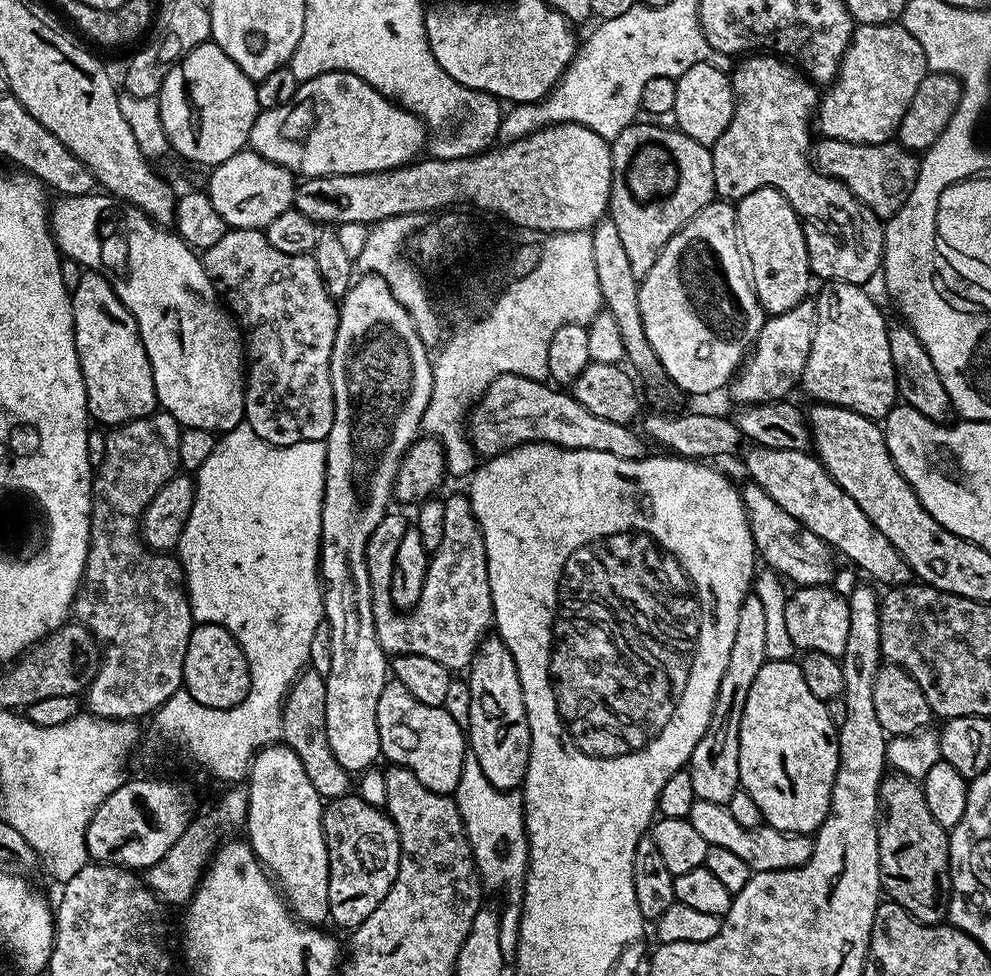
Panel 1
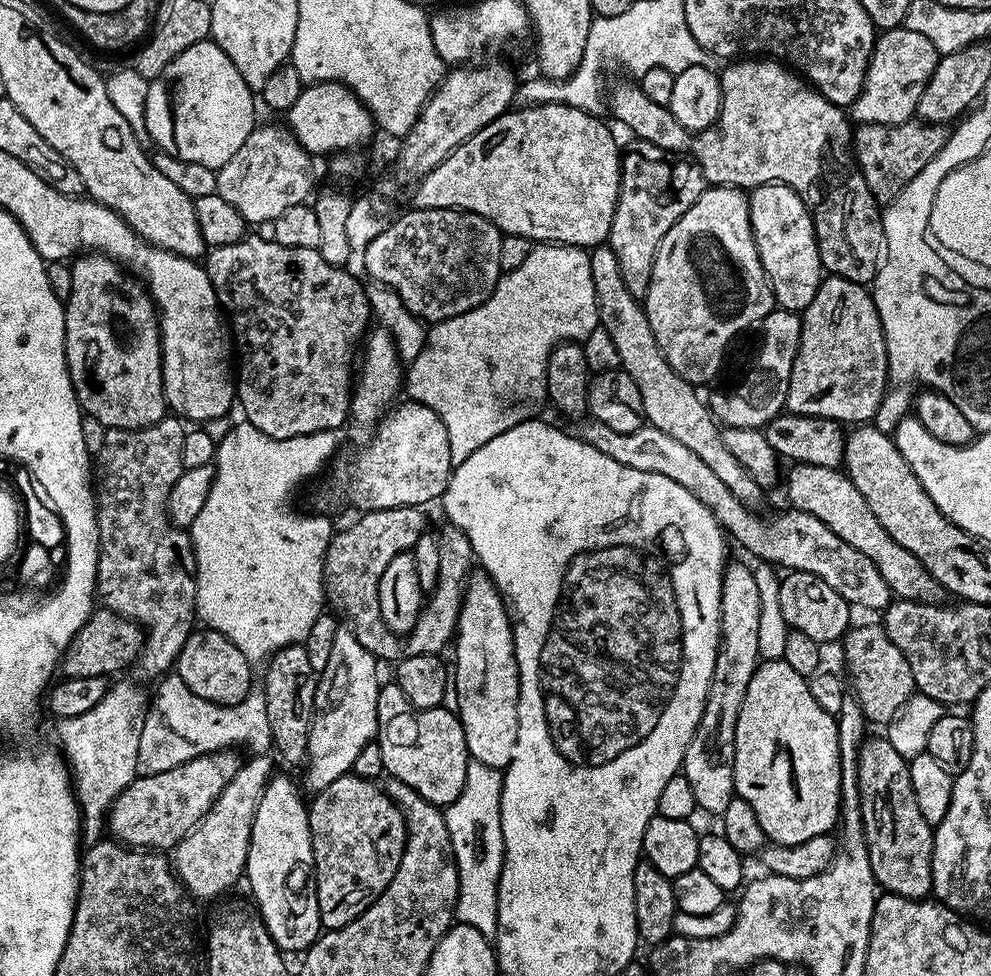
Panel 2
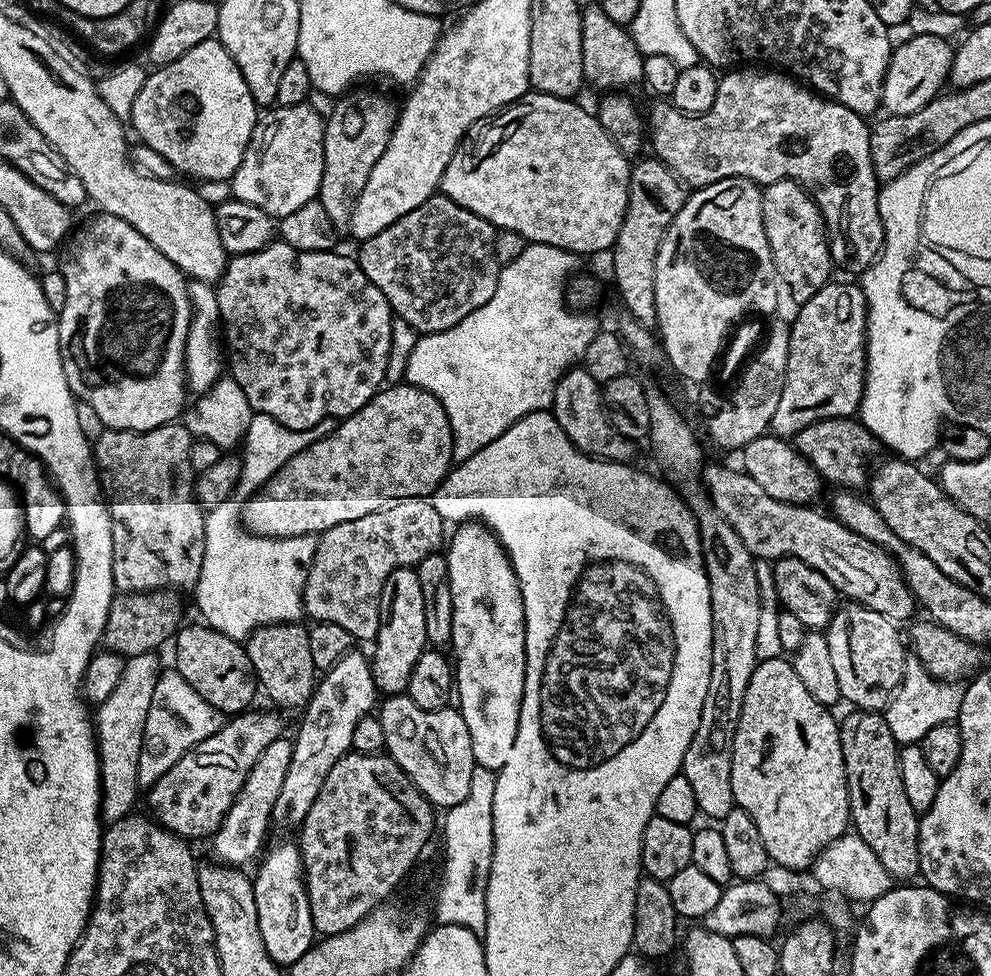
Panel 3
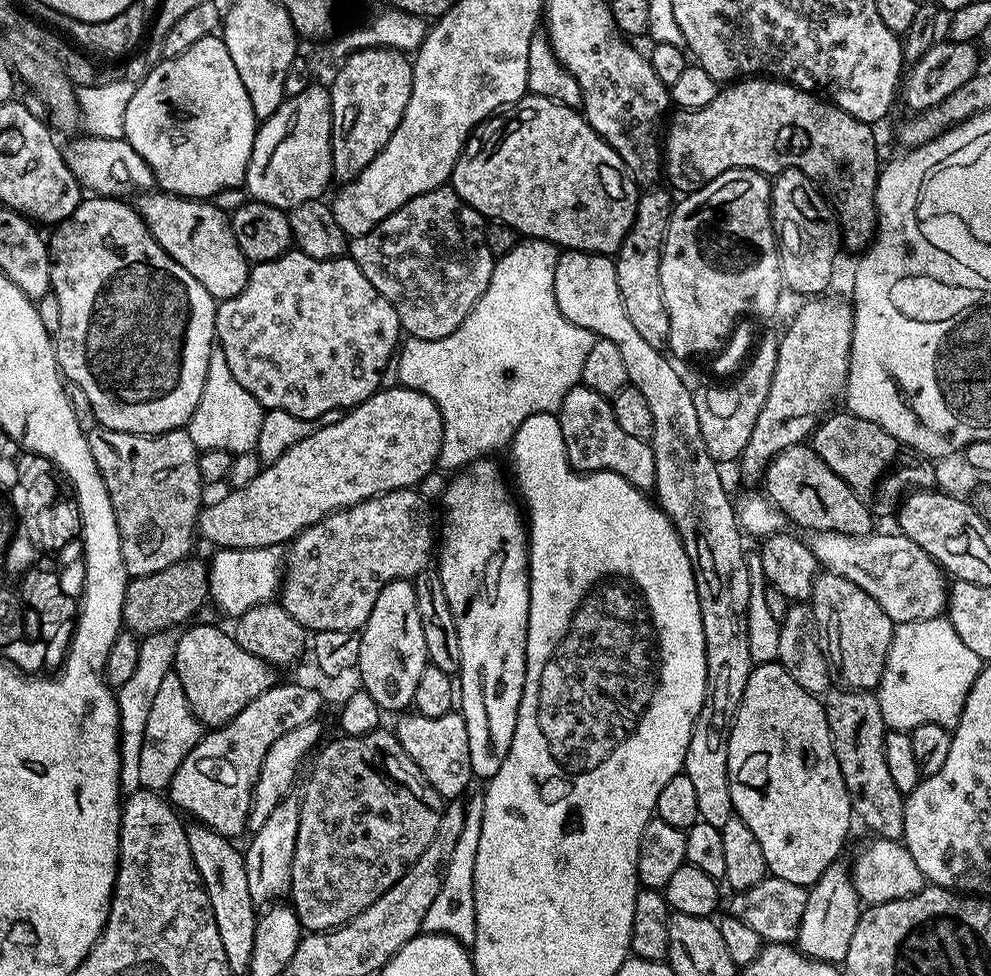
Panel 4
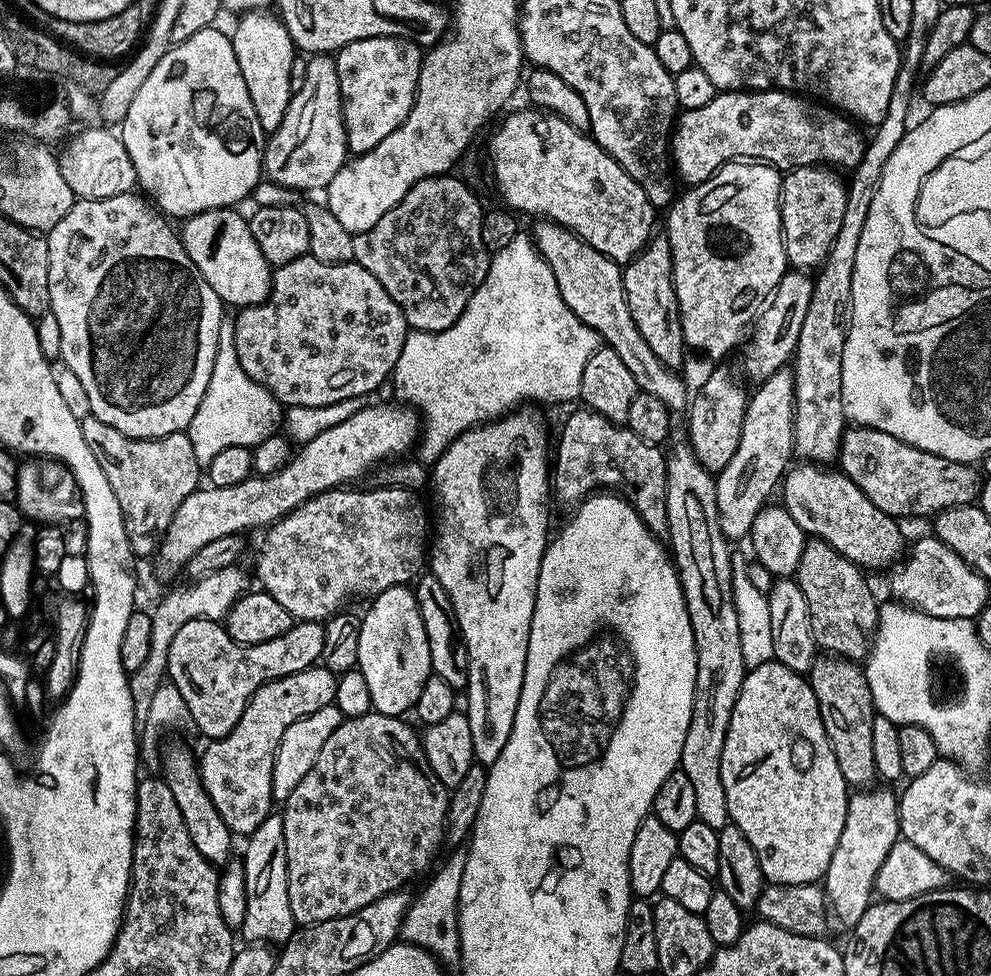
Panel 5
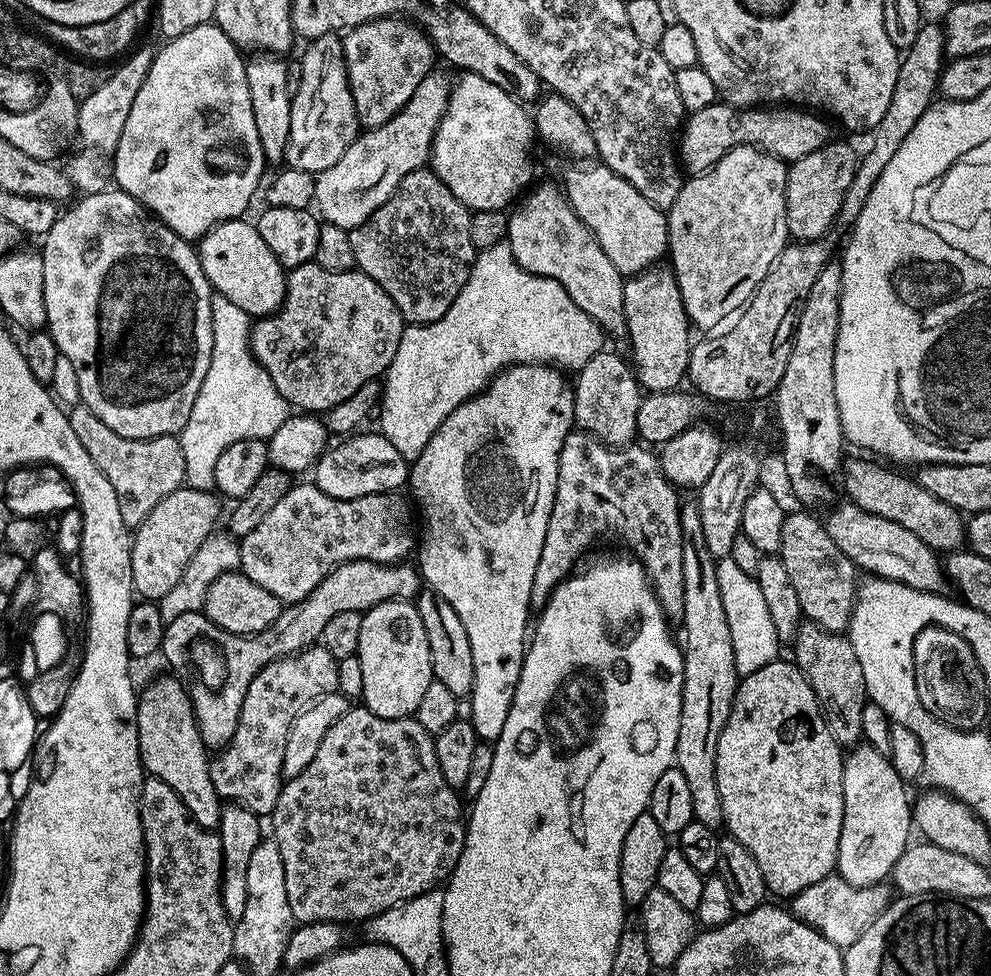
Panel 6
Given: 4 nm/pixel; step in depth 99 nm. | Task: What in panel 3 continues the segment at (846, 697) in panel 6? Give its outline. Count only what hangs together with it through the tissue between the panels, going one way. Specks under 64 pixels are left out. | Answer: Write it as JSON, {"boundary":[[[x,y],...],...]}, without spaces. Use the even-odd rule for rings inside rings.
{"boundary":[[[849,711],[845,720],[839,721],[840,745],[842,746],[842,762],[848,783],[848,814],[855,835],[860,836],[878,854],[878,862],[886,866],[893,881],[912,882],[920,876],[920,816],[906,799],[906,790],[902,787],[900,773],[900,754],[894,734],[890,734],[890,726],[879,711]]]}

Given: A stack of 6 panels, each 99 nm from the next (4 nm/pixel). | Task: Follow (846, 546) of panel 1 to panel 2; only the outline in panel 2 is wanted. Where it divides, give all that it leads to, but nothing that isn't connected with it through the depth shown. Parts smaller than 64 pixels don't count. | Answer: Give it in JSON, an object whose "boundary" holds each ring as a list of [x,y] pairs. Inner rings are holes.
{"boundary":[[[793,463],[788,472],[788,481],[785,482],[784,488],[788,491],[788,500],[793,509],[798,512],[805,512],[818,522],[822,522],[842,542],[854,546],[858,554],[866,554],[874,566],[878,566],[878,574],[886,582],[886,586],[892,592],[893,597],[898,600],[917,600],[927,604],[939,604],[942,600],[942,589],[940,583],[906,550],[906,546],[898,546],[890,534],[874,518],[874,510],[866,506],[866,498],[858,494],[858,486],[850,482],[847,472],[840,468],[827,468],[826,466],[810,466],[809,464]]]}

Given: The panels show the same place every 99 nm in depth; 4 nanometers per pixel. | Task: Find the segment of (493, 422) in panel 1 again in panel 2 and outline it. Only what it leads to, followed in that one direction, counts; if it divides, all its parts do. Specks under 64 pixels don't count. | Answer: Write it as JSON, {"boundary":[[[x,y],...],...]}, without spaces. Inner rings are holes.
{"boundary":[[[588,418],[578,429],[580,439],[585,440],[594,450],[606,454],[606,458],[614,458],[614,462],[622,462],[622,466],[630,466],[634,470],[646,470],[646,474],[666,474],[678,486],[686,486],[694,498],[698,498],[714,514],[720,527],[733,541],[737,540],[748,552],[753,552],[760,562],[767,562],[793,572],[809,572],[827,586],[832,586],[838,594],[852,606],[860,608],[877,608],[883,610],[892,603],[894,597],[882,574],[878,574],[878,566],[866,558],[866,554],[858,554],[854,546],[842,542],[834,530],[830,530],[818,518],[805,512],[787,510],[781,516],[772,516],[766,520],[753,509],[742,506],[728,487],[718,479],[718,474],[694,454],[682,442],[670,438],[670,434],[662,434],[662,430],[645,426],[634,430],[634,434],[618,434],[618,430],[610,430],[610,426],[602,426],[602,422]]]}

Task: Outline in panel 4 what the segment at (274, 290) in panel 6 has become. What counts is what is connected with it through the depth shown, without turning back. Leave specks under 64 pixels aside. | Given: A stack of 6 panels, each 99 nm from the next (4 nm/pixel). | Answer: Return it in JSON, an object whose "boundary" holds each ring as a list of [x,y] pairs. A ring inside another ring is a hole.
{"boundary":[[[152,190],[141,196],[144,197],[138,203],[140,217],[174,262],[186,266],[186,270],[190,270],[190,274],[206,286],[217,302],[234,298],[234,294],[242,294],[248,281],[250,261],[242,254],[234,238],[227,211],[216,208],[208,200],[189,200],[186,196],[174,196],[163,190]]]}

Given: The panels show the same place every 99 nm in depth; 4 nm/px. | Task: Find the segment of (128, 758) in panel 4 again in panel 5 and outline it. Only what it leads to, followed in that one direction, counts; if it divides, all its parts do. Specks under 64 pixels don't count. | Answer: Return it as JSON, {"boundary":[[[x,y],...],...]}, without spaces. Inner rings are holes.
{"boundary":[[[240,566],[222,568],[214,574],[193,579],[188,583],[192,584],[186,585],[185,588],[174,589],[169,596],[164,596],[157,602],[156,609],[151,609],[150,655],[146,658],[142,670],[131,673],[128,678],[137,721],[144,721],[150,710],[150,701],[153,700],[154,694],[158,694],[162,690],[163,684],[160,683],[165,683],[166,680],[170,642],[174,642],[178,630],[182,630],[182,626],[186,626],[186,622],[195,620],[223,621],[234,606],[236,599],[243,596],[246,591],[244,572]]]}

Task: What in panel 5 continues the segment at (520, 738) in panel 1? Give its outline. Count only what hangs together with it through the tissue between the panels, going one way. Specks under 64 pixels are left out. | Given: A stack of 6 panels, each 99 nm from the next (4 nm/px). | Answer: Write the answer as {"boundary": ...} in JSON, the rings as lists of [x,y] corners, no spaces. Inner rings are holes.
{"boundary":[[[513,410],[498,420],[466,430],[450,442],[448,449],[430,468],[430,489],[436,499],[434,535],[430,540],[430,572],[442,582],[446,594],[450,594],[450,602],[454,602],[454,614],[458,614],[458,626],[468,651],[466,715],[474,738],[475,763],[485,766],[491,766],[498,754],[502,754],[502,746],[506,746],[514,726],[526,670],[538,574],[550,539],[550,440],[548,444],[548,432],[543,422],[534,413],[524,411],[528,410]]]}

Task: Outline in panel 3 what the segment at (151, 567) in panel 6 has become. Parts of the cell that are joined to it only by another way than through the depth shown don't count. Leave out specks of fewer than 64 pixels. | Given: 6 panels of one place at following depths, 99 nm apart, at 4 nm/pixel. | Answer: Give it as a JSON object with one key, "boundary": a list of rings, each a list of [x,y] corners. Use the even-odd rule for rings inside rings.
{"boundary":[[[407,382],[399,383],[377,392],[374,399],[362,406],[362,410],[343,417],[333,432],[294,454],[294,458],[287,460],[282,470],[273,474],[260,491],[251,493],[247,497],[249,500],[243,501],[240,514],[240,523],[245,530],[255,536],[270,538],[316,536],[334,526],[342,526],[342,522],[354,522],[354,518],[362,518],[395,501],[415,496],[431,497],[454,464],[450,418],[446,418],[446,410],[434,394]]]}

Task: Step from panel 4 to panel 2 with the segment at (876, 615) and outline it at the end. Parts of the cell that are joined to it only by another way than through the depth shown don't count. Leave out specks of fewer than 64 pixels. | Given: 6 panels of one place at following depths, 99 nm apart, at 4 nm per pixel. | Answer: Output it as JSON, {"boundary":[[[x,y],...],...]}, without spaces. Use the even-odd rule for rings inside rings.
{"boundary":[[[860,624],[849,627],[842,637],[844,656],[855,700],[859,702],[869,723],[887,725],[899,715],[916,689],[914,676],[905,655],[894,646],[883,627],[876,624]]]}

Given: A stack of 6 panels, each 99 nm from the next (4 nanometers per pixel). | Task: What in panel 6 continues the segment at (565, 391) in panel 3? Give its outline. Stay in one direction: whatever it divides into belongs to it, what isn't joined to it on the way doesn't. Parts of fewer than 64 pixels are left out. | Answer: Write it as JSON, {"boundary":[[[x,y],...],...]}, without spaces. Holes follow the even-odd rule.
{"boundary":[[[573,430],[562,442],[562,454],[558,454],[558,486],[554,490],[554,506],[550,510],[550,526],[546,526],[546,542],[542,542],[541,565],[576,564],[603,536],[617,536],[627,551],[644,565],[669,621],[684,619],[684,535],[680,521],[681,493],[676,485],[664,477],[660,469],[659,455],[648,446],[613,448],[603,444],[597,436]]]}

